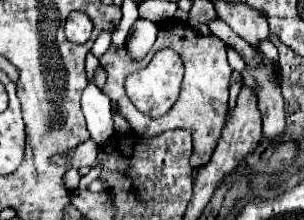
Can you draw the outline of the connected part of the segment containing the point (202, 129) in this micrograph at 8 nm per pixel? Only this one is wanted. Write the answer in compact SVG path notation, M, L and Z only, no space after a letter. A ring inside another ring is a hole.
M176 18L158 24L158 36L156 42L152 46L152 50L139 62L136 62L128 48L116 48L114 44L110 44L110 48L100 56L100 64L104 66L104 70L108 72L108 80L102 88L102 92L110 98L112 106L118 108L118 112L124 116L124 120L130 124L130 128L140 134L140 136L158 136L160 132L166 130L174 130L174 128L188 128L192 130L194 136L194 152L190 156L190 164L194 168L204 166L214 148L216 148L216 140L222 132L224 126L224 116L228 112L228 82L230 82L230 74L232 68L226 60L226 44L216 38L216 36L202 36L198 32L194 32L194 28L186 22L180 22ZM162 48L172 48L174 52L180 54L182 62L184 62L184 80L182 80L182 92L176 100L176 104L170 108L170 112L166 112L162 118L152 118L144 112L138 112L136 106L126 98L124 94L124 76L132 70L132 68L140 68L147 65L154 56L154 52L162 50Z

